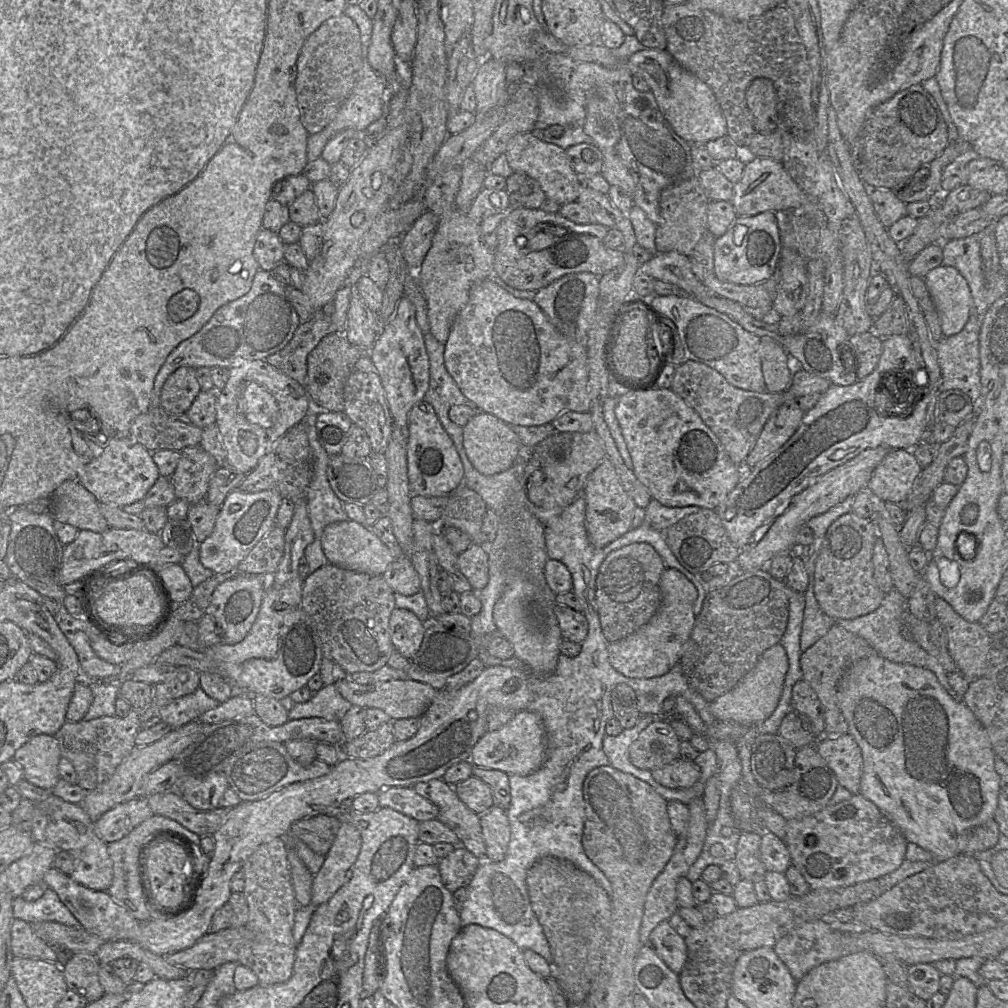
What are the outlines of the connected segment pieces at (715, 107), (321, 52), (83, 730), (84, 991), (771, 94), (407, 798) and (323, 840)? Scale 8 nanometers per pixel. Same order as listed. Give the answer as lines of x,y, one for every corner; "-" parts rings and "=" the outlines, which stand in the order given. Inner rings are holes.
646,49
625,62
633,77
643,78
674,131
689,144
707,144
728,135
727,120
714,90
683,68
667,50
=
345,13
329,18
307,38
297,62
297,94
301,121
309,135
322,131
350,97
362,60
359,27
=
134,709
127,716
103,716
89,721
66,721
54,735
61,757
67,758
77,774
77,784
86,791
107,780
135,747
136,734
141,729
140,712
=
74,952
62,967
68,989
84,996
89,1003
105,994
99,981
99,965
95,953
=
755,79
747,90
746,101
756,133
778,129
777,92
770,79
=
389,787
377,794
381,808
392,808
419,822
436,819
438,816
438,807
419,795
413,787
=
317,814
293,822
288,835
305,843
313,852
326,855
341,825
333,814

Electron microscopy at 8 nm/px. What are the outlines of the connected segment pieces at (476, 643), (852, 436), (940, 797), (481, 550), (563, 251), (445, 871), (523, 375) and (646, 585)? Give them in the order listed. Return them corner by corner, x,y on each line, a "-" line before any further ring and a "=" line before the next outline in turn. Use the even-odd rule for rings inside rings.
432,615
423,621
423,627
424,637
422,643
416,654
408,659
408,665
403,670
398,670
387,663
372,672
371,683
393,679
412,679
427,683
436,690
441,690
445,688
447,679
450,676
463,670
472,660
478,658
481,652
487,652
499,659
509,659
514,656
511,643
497,629
482,636
474,636
470,633
448,628
=
892,335
883,338
882,355
877,367
869,376
849,386
831,384
815,406
804,413
800,426
780,449
757,463
752,469
745,469
744,461
741,480
726,499
713,509
720,517
732,544
739,550
746,547
752,541
752,537
754,540
757,538
758,529
769,526
794,495
861,451
876,447
886,447
890,450
913,448
928,432
926,415
932,397
930,376
923,355
916,350
911,335
-
878,393
889,395
892,402
887,413
894,415
882,416
878,413
875,404
=
878,653
858,660
845,672
838,686
837,698
840,710
848,724
848,733
854,737
862,753
860,793
888,817
900,830
908,843
916,844
929,851
934,862
944,862
961,854
959,852
959,838
973,827
994,818
1001,791
1000,777
994,767
995,753
991,741
986,730
973,712
962,699
956,700
950,696
932,671
910,664
895,663
=
472,543
458,554
459,571
467,578
474,592
482,590
489,581
489,554
486,545
=
517,208
509,211
497,230
497,248
494,259
494,275
506,285
517,290
538,291
565,275
592,273
603,276
624,263
623,250
609,249
603,239
608,228
601,224
577,224
558,213
548,213
541,208
-
559,226
566,229
566,237
557,239
554,245
542,251
530,251
517,244
520,236
531,240
542,228
=
462,845
439,860
438,869
444,886
454,893
461,887
467,887
472,880
481,860
=
493,278
477,282
470,290
469,300
456,317
447,342
445,343
444,363
456,384
479,411
496,416
508,425
539,426
552,423
565,412
589,412
588,369
586,347
565,337
550,322
534,300
517,298
502,288
=
632,543
606,556
596,577
595,600
602,632
608,643
634,633
656,613
661,605
660,579
664,569
662,558
648,543

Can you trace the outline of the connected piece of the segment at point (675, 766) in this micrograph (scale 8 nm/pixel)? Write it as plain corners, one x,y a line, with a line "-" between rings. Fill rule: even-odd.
677,758
651,771
653,779
670,789
688,789
701,777
700,767
694,761

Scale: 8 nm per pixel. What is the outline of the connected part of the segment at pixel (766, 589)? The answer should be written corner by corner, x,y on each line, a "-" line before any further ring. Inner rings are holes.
766,568
740,572
726,585
707,592
679,663
690,684
712,703
732,690
750,672
764,651
780,642
788,623
791,588
785,580
773,578

